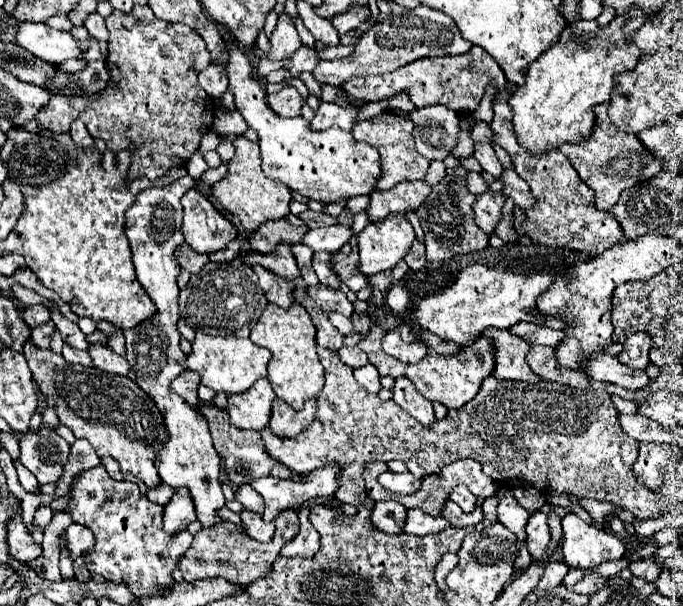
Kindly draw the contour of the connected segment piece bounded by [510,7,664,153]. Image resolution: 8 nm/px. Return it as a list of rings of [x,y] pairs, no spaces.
[[[632,7],[628,15],[614,19],[608,27],[600,27],[596,21],[566,25],[558,45],[552,45],[528,67],[526,83],[510,97],[518,143],[532,153],[544,153],[548,149],[558,149],[560,143],[578,143],[582,137],[590,135],[596,127],[594,105],[610,101],[616,89],[616,75],[634,69],[642,59],[642,49],[636,49],[632,43],[634,33],[660,13],[664,11],[648,15]]]

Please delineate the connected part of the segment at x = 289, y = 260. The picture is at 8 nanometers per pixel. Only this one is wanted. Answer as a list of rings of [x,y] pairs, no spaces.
[[[280,245],[274,253],[268,253],[268,255],[260,255],[260,253],[254,253],[254,251],[240,251],[240,257],[248,263],[248,265],[262,265],[270,271],[274,271],[276,275],[284,277],[284,279],[302,279],[302,275],[298,273],[298,263],[294,261],[294,255],[290,251],[290,247],[286,245]]]

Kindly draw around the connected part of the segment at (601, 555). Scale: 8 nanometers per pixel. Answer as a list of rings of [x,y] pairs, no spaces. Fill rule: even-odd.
[[[572,513],[562,517],[562,555],[568,567],[590,569],[604,561],[620,559],[624,555],[624,543],[608,531],[588,525]]]

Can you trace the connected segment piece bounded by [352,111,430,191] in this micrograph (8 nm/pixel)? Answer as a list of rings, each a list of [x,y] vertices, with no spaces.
[[[386,111],[374,119],[366,119],[360,121],[354,129],[352,129],[354,139],[358,141],[366,141],[372,147],[376,147],[380,151],[380,165],[382,165],[382,177],[378,177],[376,181],[376,191],[384,191],[394,187],[396,183],[402,181],[414,181],[414,179],[424,179],[426,169],[430,165],[428,159],[424,159],[416,149],[414,149],[414,139],[412,139],[412,121],[400,117],[394,111]]]

